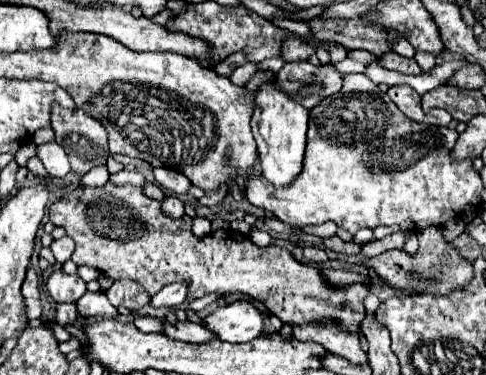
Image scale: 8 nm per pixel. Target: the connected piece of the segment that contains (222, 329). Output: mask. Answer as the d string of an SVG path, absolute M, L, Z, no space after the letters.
M235 300L221 306L211 316L205 318L205 326L219 334L225 342L251 342L259 338L265 330L267 312L253 306L249 300Z

